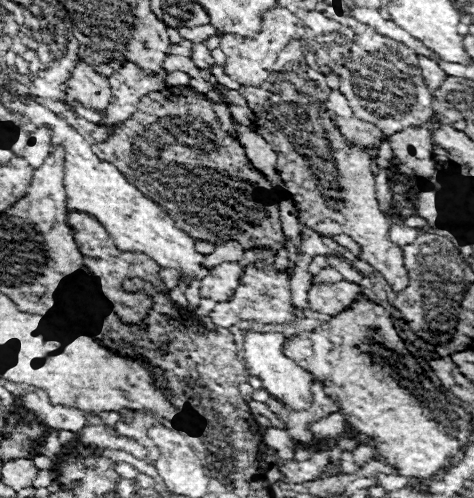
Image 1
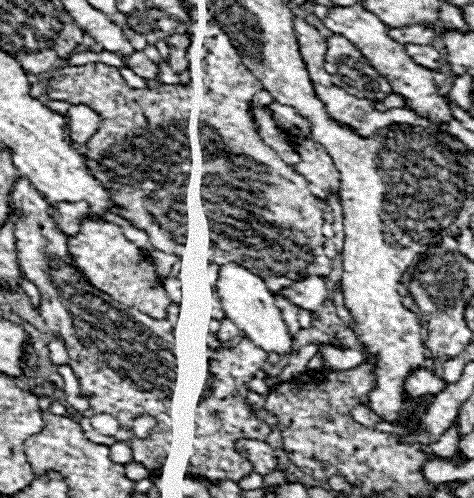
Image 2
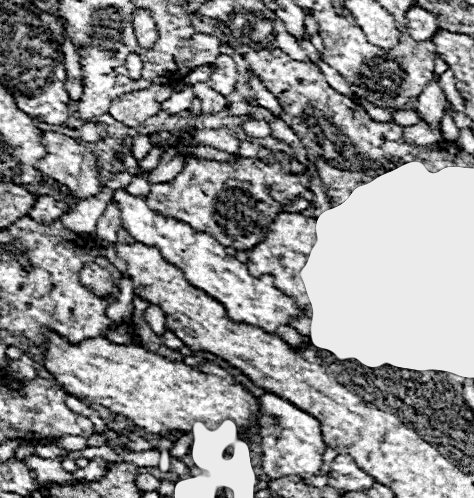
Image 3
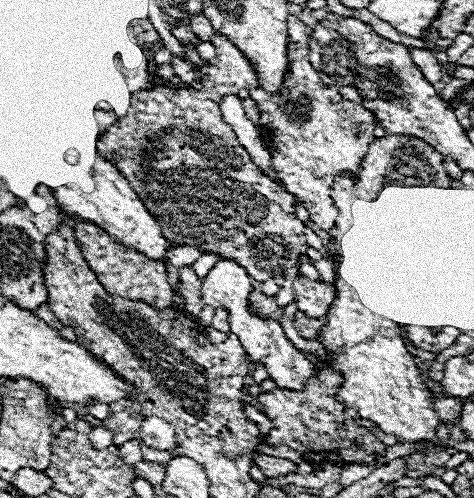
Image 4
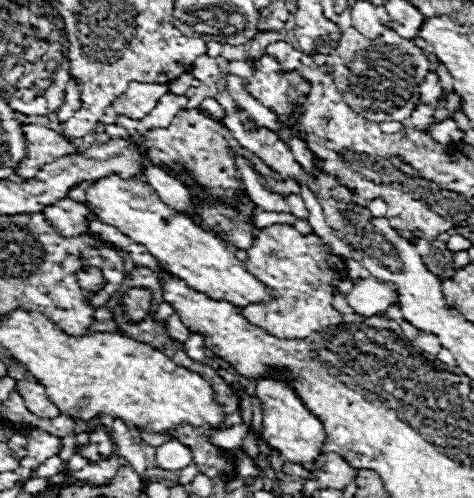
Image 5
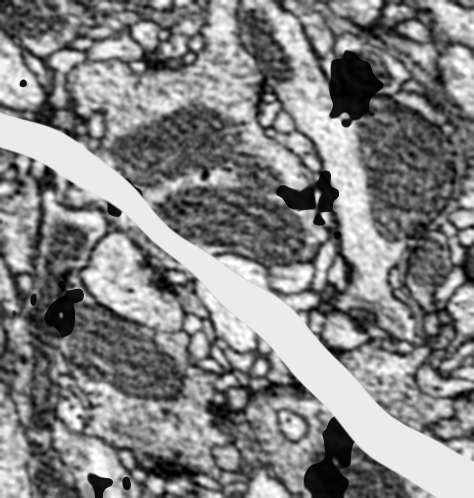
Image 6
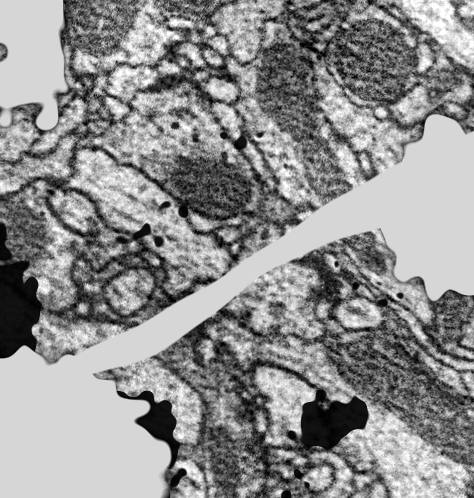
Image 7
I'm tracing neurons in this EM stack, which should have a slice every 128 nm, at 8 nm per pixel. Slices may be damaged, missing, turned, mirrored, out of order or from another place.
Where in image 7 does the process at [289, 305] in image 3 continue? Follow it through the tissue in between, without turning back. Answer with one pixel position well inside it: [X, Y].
[128, 202]

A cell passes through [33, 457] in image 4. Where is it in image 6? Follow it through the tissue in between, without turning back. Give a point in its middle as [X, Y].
[9, 490]

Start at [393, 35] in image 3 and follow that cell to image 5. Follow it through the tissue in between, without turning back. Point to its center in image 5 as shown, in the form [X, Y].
[366, 22]

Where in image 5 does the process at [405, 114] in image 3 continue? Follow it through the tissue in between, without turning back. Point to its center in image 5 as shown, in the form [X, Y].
[423, 115]

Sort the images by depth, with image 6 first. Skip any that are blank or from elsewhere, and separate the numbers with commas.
6, 2, 4, 1, 7, 5, 3

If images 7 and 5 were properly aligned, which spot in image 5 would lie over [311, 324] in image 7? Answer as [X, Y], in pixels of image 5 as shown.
[307, 315]

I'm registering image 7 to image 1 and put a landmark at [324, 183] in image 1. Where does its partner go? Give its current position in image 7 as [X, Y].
[316, 165]

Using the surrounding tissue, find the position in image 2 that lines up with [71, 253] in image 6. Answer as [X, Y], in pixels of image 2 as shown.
[64, 239]

